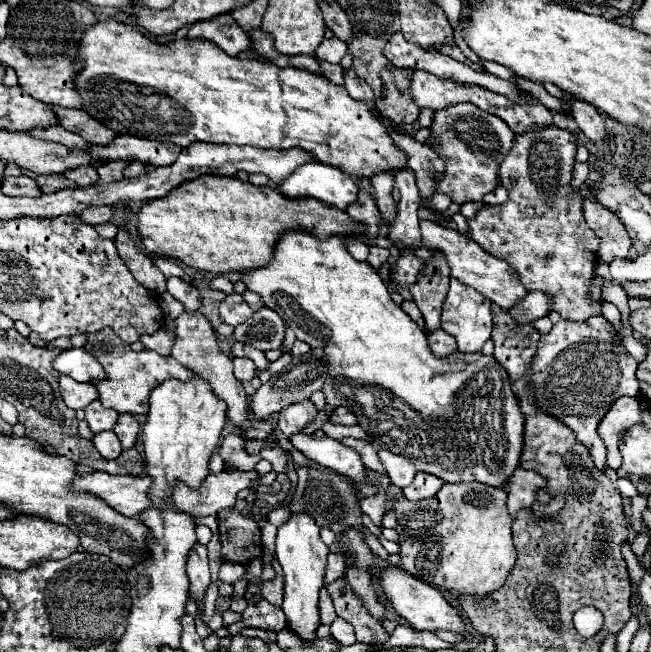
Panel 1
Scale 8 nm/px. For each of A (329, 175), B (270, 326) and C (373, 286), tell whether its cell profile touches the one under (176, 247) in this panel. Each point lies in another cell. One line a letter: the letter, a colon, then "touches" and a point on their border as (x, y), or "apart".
A: touches (310, 197)
B: apart
C: touches (279, 237)

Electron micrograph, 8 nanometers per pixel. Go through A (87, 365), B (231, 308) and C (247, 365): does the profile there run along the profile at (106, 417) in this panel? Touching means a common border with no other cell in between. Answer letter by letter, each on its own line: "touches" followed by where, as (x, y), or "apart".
A: apart
B: apart
C: apart

